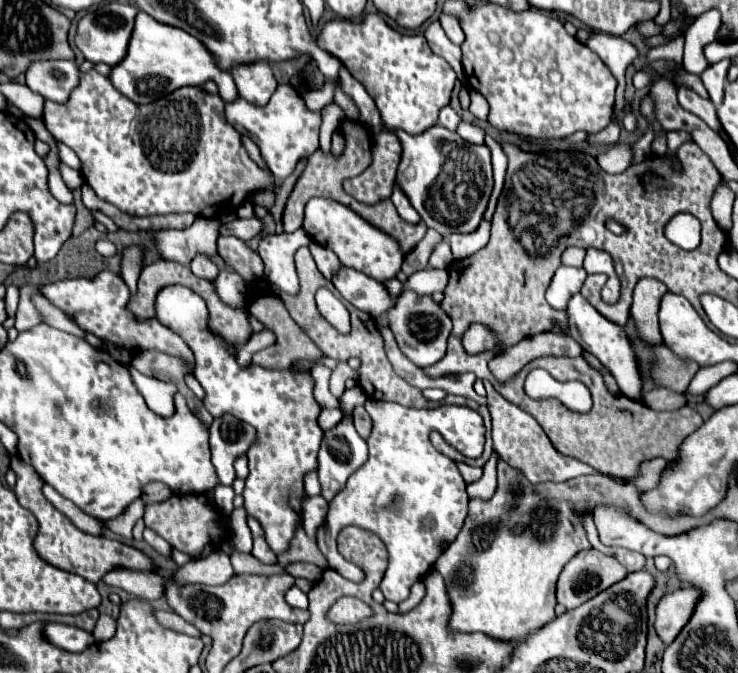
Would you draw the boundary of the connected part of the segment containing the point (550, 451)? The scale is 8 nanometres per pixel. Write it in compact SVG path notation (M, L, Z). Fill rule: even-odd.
M484 380L486 389L487 407L492 414L492 440L494 440L494 450L502 456L502 460L506 460L510 466L518 468L524 472L524 476L532 482L532 484L540 484L540 482L566 482L570 478L576 478L580 474L598 474L594 468L562 456L560 452L556 452L556 448L552 446L552 442L548 440L546 432L540 428L540 424L524 410L520 410L518 406L510 404L506 398L502 398L494 389L493 385Z

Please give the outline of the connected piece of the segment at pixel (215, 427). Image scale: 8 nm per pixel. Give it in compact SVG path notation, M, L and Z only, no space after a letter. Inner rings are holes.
M220 416L210 426L210 450L212 450L212 464L216 466L216 474L220 482L232 486L236 480L234 460L244 456L254 444L256 432L250 424L234 418L234 416Z

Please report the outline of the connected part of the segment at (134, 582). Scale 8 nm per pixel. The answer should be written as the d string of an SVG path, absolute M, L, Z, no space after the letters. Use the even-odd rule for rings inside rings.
M118 568L112 570L104 576L104 582L110 586L118 586L124 588L126 592L130 592L136 598L142 600L156 600L162 598L162 584L158 576L154 574L146 574L146 572L136 572L136 570L128 570L128 568Z

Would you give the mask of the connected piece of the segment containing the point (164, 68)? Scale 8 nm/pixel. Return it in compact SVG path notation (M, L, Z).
M138 12L128 54L118 66L114 66L110 80L114 88L118 88L136 104L148 104L156 100L156 92L158 98L162 98L182 86L202 86L208 80L216 82L218 94L224 102L232 102L238 96L230 72L218 66L214 54L200 40L196 40L182 28L156 22L146 12Z

